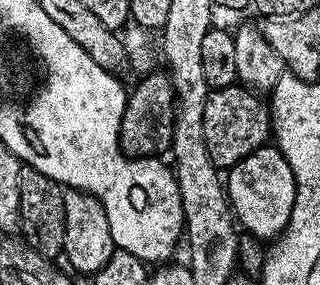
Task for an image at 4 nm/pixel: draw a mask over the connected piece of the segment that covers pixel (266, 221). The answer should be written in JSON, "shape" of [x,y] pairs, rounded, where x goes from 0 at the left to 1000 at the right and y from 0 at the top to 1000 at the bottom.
{"shape":[[[863,516],[803,523],[788,544],[738,572],[703,611],[706,684],[725,698],[725,744],[741,786],[794,832],[866,835],[894,807],[925,698],[925,642],[900,558]]]}

